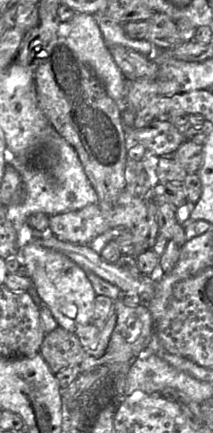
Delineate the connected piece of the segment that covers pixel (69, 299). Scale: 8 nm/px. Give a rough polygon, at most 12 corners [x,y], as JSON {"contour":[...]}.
{"contour":[[37,240],[20,257],[43,304],[74,333],[97,294],[86,272]]}

